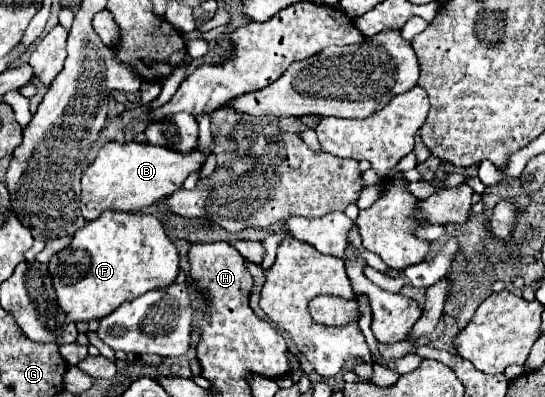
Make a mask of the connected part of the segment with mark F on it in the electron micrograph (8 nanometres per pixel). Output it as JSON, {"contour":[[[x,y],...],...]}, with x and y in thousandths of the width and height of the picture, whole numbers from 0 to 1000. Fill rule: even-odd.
{"contour":[[[194,531],[180,552],[158,562],[136,587],[132,612],[106,637],[106,652],[92,652],[92,693],[103,733],[106,773],[117,783],[121,809],[165,809],[191,804],[224,763],[264,743],[268,733],[305,728],[327,698],[327,632],[301,587],[297,562],[279,542],[239,542],[224,531]]]}

